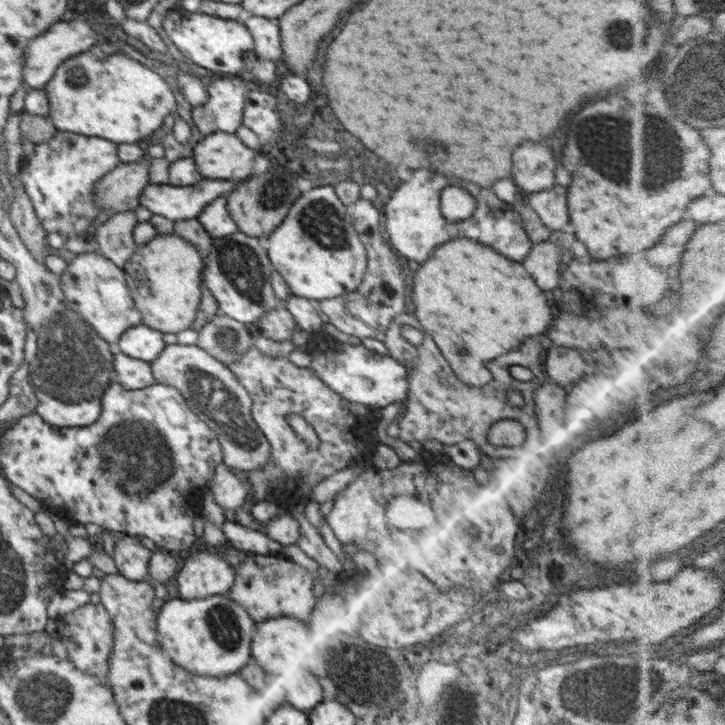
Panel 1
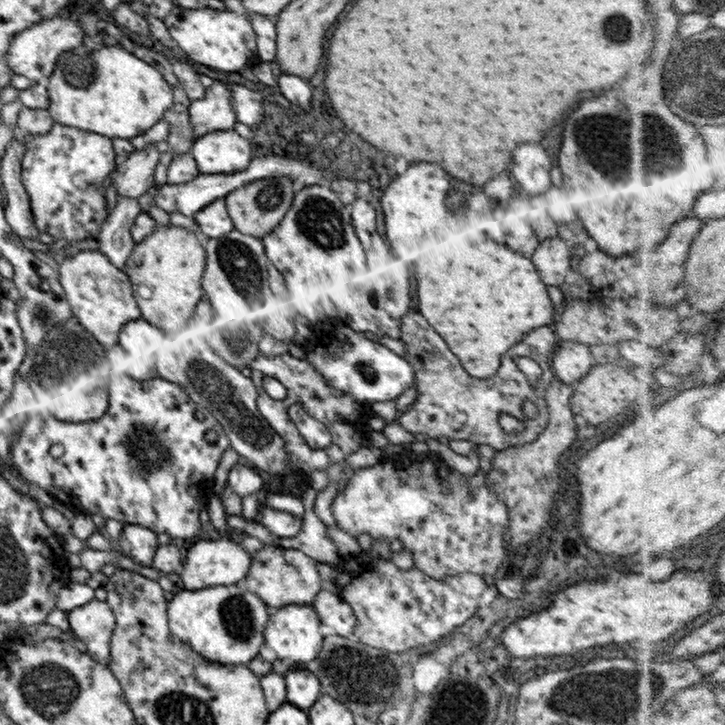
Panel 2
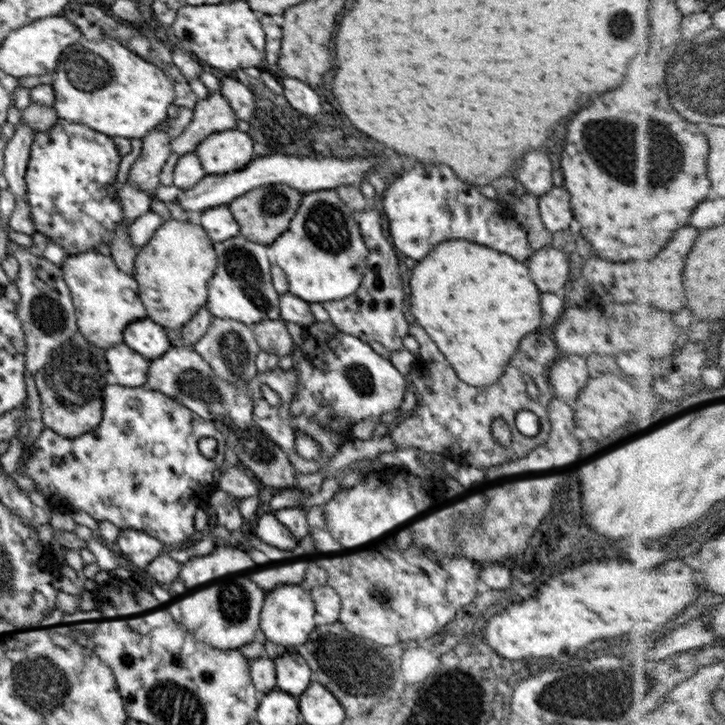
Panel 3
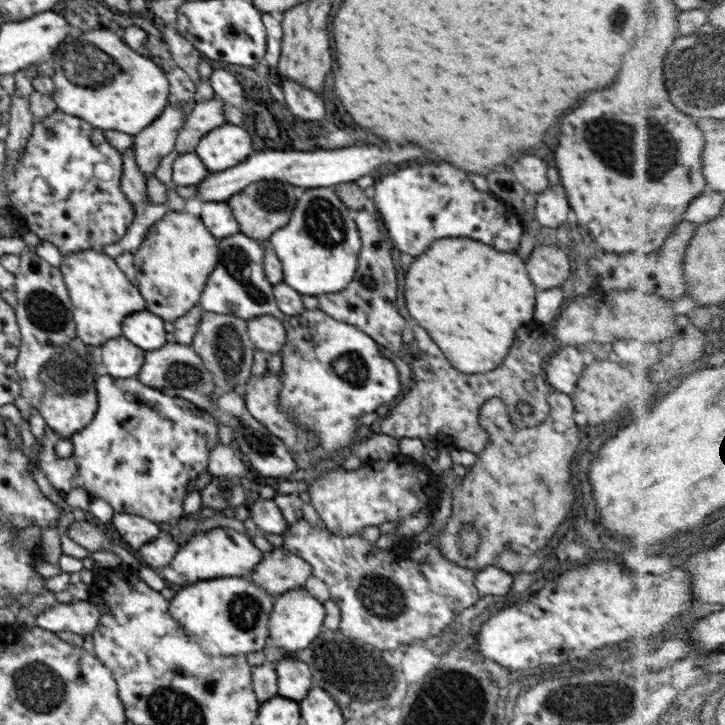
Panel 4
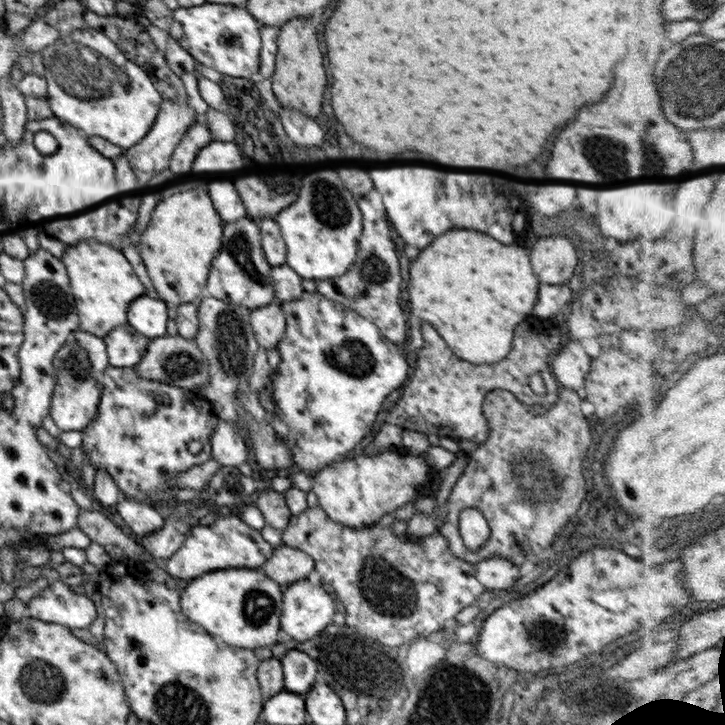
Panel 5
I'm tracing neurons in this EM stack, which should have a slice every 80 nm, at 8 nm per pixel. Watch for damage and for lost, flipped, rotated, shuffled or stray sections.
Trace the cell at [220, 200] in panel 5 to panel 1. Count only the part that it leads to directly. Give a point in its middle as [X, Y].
[216, 221]

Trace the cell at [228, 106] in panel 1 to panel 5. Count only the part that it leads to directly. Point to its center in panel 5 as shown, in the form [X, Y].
[199, 135]

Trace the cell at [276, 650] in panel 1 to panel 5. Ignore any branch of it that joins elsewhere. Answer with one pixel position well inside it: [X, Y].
[307, 610]

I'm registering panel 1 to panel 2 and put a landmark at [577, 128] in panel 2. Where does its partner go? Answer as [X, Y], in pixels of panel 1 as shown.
[578, 130]

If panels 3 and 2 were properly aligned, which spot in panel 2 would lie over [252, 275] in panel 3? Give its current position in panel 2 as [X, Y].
[246, 271]

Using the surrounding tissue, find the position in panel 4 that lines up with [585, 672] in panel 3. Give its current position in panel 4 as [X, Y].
[587, 678]

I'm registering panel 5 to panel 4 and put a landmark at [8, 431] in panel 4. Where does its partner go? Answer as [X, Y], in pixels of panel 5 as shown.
[14, 421]

